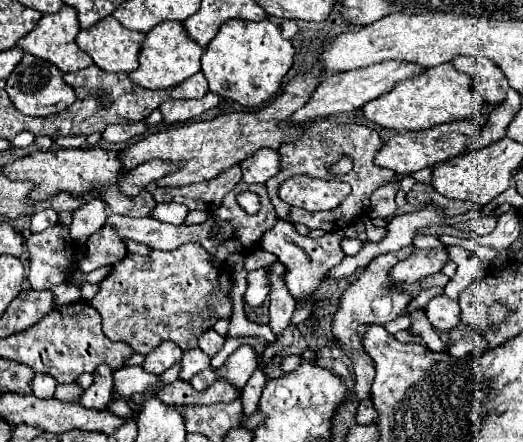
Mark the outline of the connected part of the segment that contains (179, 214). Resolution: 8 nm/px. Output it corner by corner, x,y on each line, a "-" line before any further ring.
156,204
156,208
152,208
150,218
156,218
164,224
184,224
188,216
188,208
184,204

